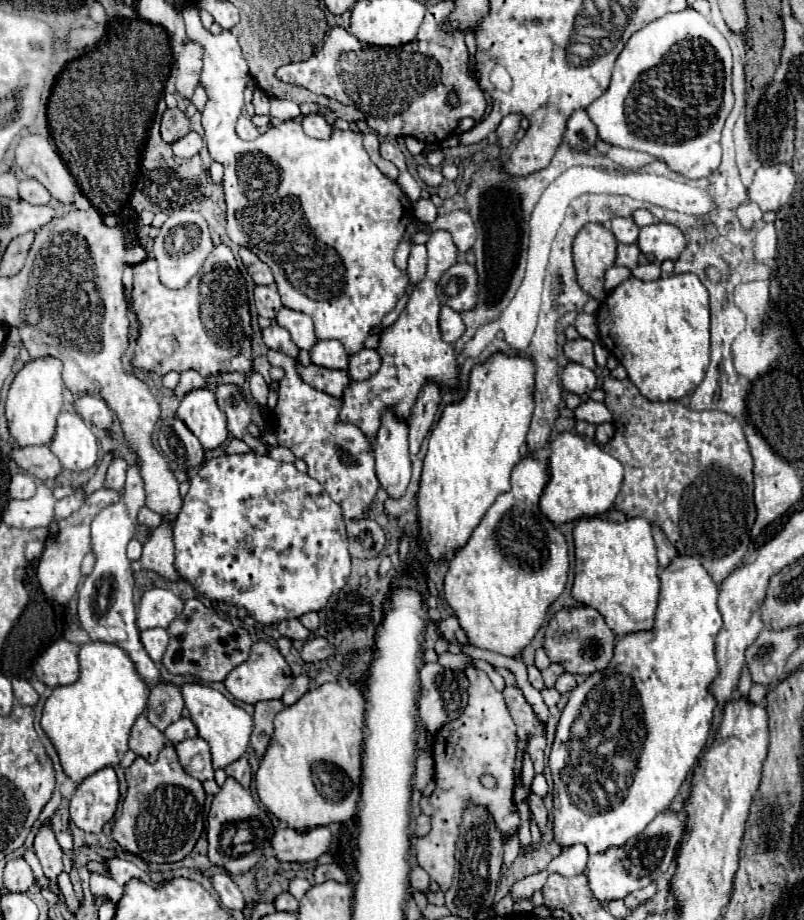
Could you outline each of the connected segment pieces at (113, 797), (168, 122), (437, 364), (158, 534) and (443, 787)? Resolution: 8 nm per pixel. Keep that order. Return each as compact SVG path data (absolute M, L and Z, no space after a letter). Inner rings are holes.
M105 767L87 777L71 797L71 819L85 833L101 833L119 803L119 779L113 767Z
M167 109L161 121L161 137L165 143L173 143L181 137L185 137L191 131L191 121L185 117L181 109Z
M435 231L427 241L427 273L415 285L415 291L399 315L399 319L381 333L381 343L377 347L383 365L369 381L351 381L349 389L343 395L343 409L339 413L339 421L355 423L369 439L375 439L375 431L379 429L381 413L391 407L399 415L399 419L407 419L411 407L427 381L435 381L441 387L455 387L459 367L455 363L455 351L449 343L441 339L439 333L439 299L437 299L437 283L441 275L455 263L457 247L451 239L449 231Z
M167 519L153 529L151 537L143 545L141 559L131 561L131 571L155 571L167 579L179 579L179 573L173 565L173 529Z
M467 667L465 675L469 679L469 703L459 719L445 723L433 741L433 761L435 761L435 791L429 797L421 797L421 811L431 817L431 831L419 837L415 843L417 863L429 873L433 881L439 883L443 891L451 887L455 873L455 843L459 839L459 825L463 811L467 807L487 807L495 819L503 837L517 833L521 821L517 807L513 803L515 789L515 723L507 711L503 695L493 687L485 671ZM483 773L491 773L497 779L493 789L485 789L479 783Z

